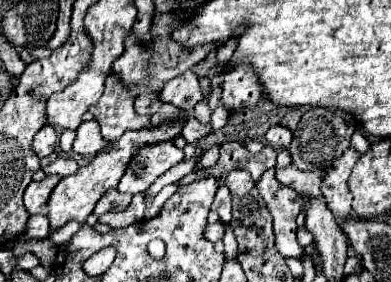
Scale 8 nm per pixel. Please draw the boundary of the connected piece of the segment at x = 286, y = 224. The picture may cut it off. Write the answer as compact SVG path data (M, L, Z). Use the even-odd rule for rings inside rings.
M267 170L263 178L257 182L257 188L267 204L267 210L273 216L277 250L285 258L303 258L305 248L299 246L295 238L297 232L295 218L301 212L301 196L293 188L277 182L275 170Z

